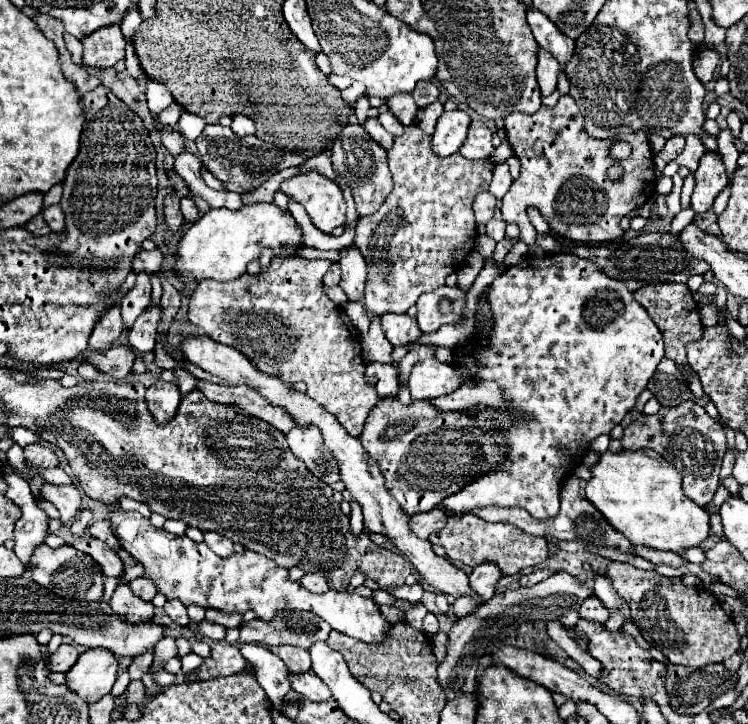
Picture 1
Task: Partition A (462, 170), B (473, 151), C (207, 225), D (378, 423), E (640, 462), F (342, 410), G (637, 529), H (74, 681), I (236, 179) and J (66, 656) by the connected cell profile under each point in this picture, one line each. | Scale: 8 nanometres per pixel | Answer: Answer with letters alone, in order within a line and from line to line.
A
B
C
D
E G
F
H
I
J

